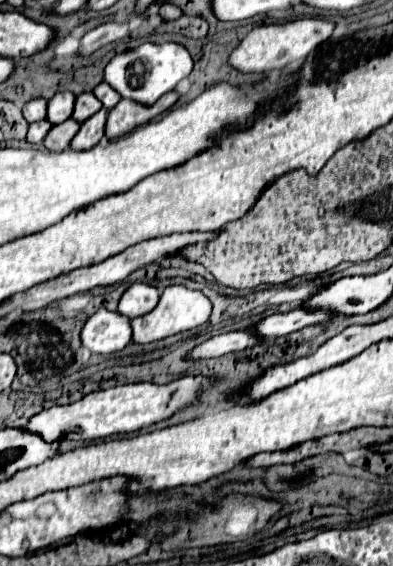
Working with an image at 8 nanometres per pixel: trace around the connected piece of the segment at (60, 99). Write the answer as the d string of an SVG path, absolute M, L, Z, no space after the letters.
M58 92L48 100L48 120L52 124L60 124L72 116L72 108L74 108L74 94Z

